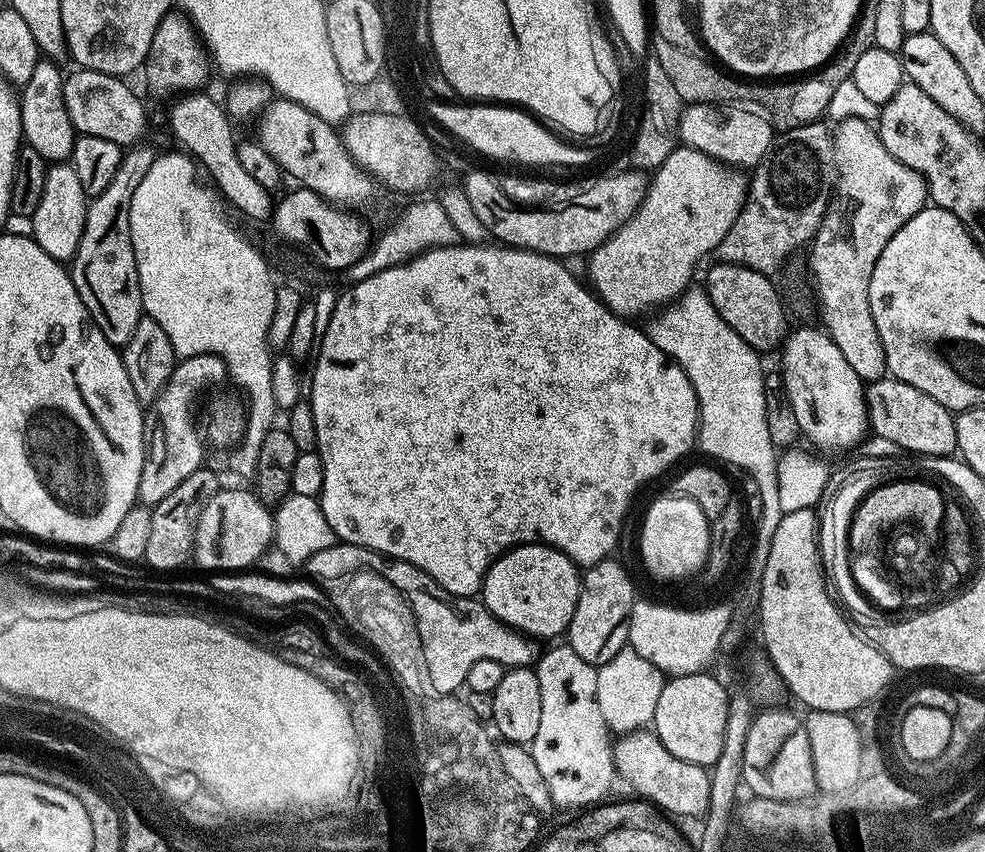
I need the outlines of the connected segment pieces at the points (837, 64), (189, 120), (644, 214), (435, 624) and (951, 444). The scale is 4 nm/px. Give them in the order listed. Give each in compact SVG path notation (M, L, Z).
M866 3L850 33L850 39L837 51L836 55L811 74L801 75L799 78L784 78L779 82L749 82L744 78L737 78L729 74L723 67L717 66L711 59L703 60L703 55L678 50L678 46L666 42L666 38L656 36L654 53L665 70L665 77L671 79L672 85L678 90L685 105L717 104L735 105L739 102L744 106L755 106L766 113L773 129L787 130L815 124L827 113L830 98L834 98L834 90L852 78L858 58L866 54L864 48L870 50L875 45L872 34L872 14L875 8L869 8Z
M196 90L191 94L181 95L177 99L181 100L173 106L172 113L168 116L168 124L172 127L177 142L181 144L177 145L185 153L195 157L205 173L208 171L212 175L211 183L231 207L233 204L244 216L271 217L274 211L273 193L267 192L254 177L246 174L242 162L238 162L236 153L238 140L232 137L234 124L225 112L225 105L219 99L211 100L203 94L203 91Z
M676 146L669 157L662 162L660 168L656 169L654 175L651 177L650 183L647 185L644 193L644 200L638 206L638 210L632 217L624 223L624 225L616 232L612 233L609 240L603 240L594 251L587 257L588 260L588 276L590 281L591 291L595 292L600 297L600 301L609 308L611 312L618 316L625 318L636 318L632 316L640 316L647 308L652 308L655 304L664 304L663 306L671 305L673 302L680 299L685 292L688 291L690 285L693 283L692 275L696 272L696 263L699 262L703 256L708 256L719 249L722 238L726 238L726 234L730 230L730 226L734 226L734 222L738 218L738 214L744 208L744 201L746 199L746 180L739 176L741 174L733 167L727 166L725 163L715 160L694 148L685 146Z
M389 558L386 570L389 579L396 581L415 605L419 635L423 639L424 652L427 653L425 670L429 672L430 682L437 694L459 693L459 688L465 687L464 679L466 674L470 674L470 666L474 666L474 662L482 662L482 658L498 662L505 670L526 668L537 663L537 641L503 624L479 599L450 594L438 586L434 578L405 560Z
M895 378L871 381L864 389L864 404L868 408L868 427L873 433L905 448L908 454L950 456L957 451L956 416L951 408L934 402L930 394L922 394L914 386Z

